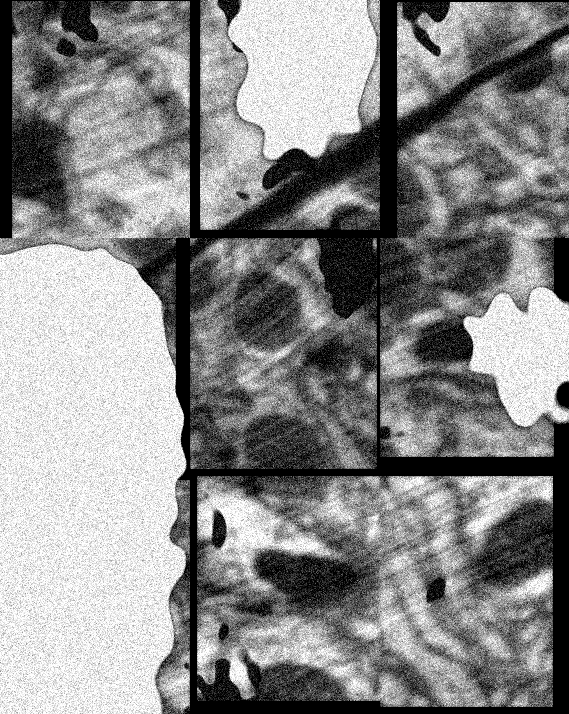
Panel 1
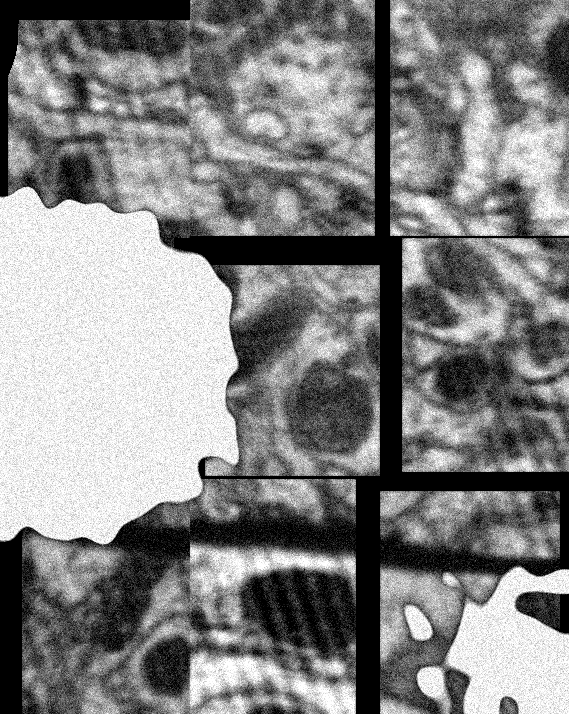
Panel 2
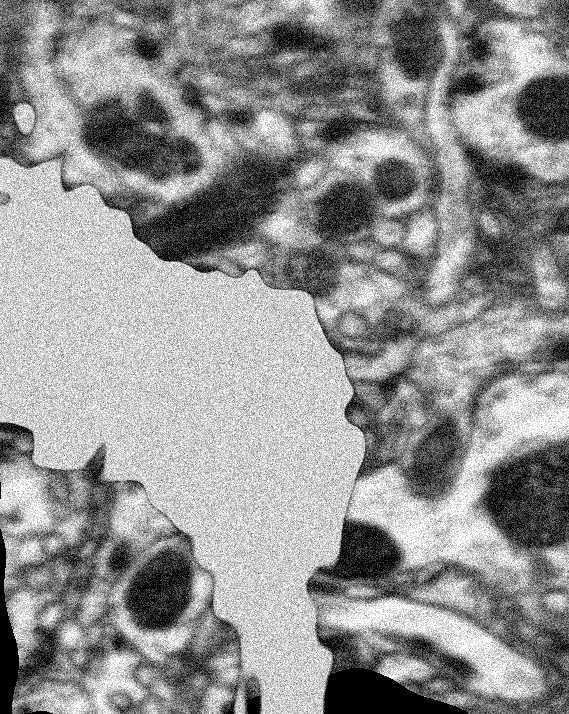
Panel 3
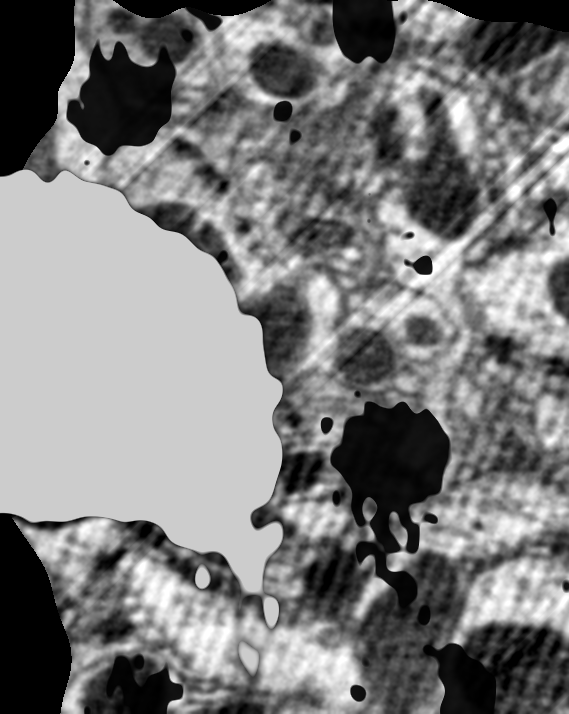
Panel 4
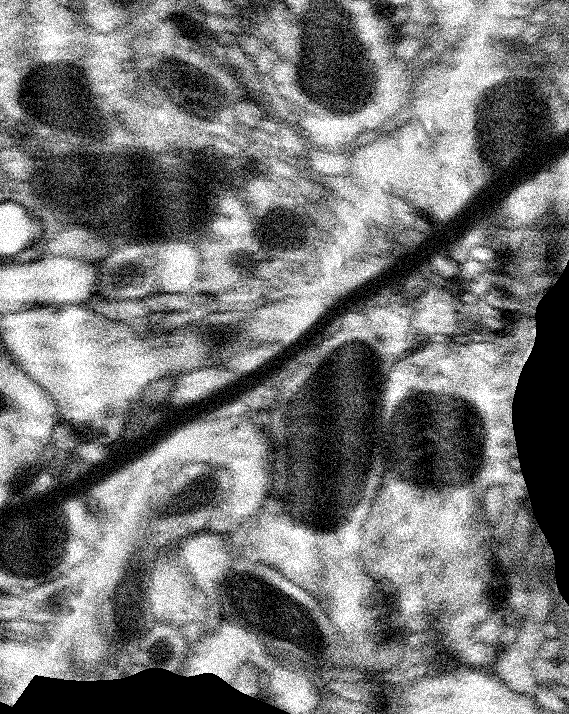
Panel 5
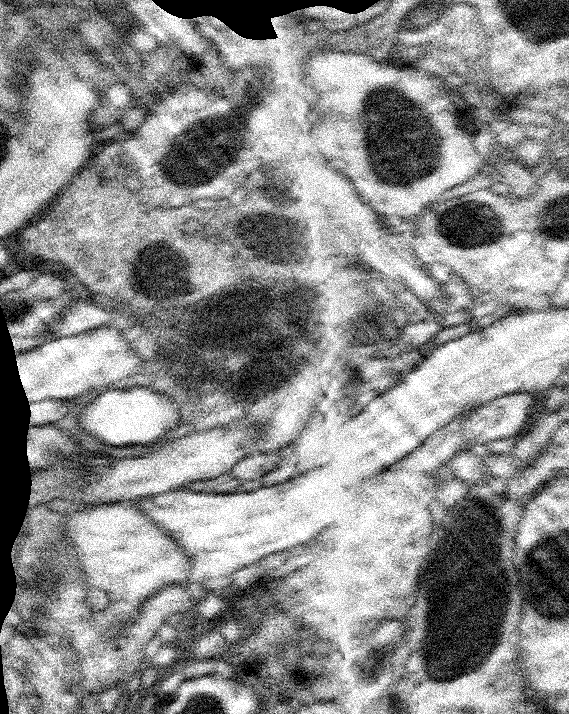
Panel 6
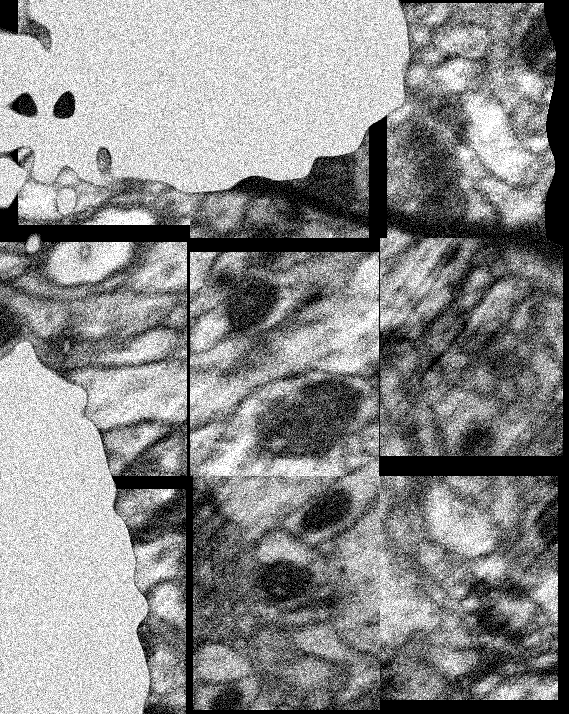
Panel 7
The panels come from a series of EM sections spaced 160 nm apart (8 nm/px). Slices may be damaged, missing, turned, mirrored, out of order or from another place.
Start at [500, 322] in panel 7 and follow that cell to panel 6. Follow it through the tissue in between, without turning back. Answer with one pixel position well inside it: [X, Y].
[463, 628]

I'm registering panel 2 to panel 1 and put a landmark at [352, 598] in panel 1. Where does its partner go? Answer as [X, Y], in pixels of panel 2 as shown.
[337, 628]

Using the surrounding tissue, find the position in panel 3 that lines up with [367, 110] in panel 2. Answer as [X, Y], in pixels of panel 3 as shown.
[354, 3]

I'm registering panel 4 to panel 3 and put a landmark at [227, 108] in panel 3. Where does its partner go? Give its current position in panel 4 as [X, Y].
[273, 242]

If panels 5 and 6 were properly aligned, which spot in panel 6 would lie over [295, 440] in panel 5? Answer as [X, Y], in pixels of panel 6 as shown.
[428, 617]

